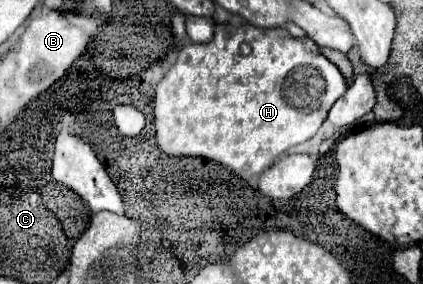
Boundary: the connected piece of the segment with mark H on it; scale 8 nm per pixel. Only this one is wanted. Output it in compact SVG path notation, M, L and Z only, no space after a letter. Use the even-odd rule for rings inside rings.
M246 24L244 26L244 32L234 32L230 34L228 28L218 28L216 34L214 34L214 40L208 42L208 44L190 44L190 46L184 46L174 62L174 66L168 70L168 74L162 78L162 82L158 84L156 88L156 96L154 96L154 128L156 128L156 144L160 146L162 152L166 152L168 156L202 156L206 160L214 160L230 170L234 170L240 178L252 178L256 174L262 174L266 168L272 166L274 158L280 156L282 152L286 152L288 148L296 146L296 144L302 144L306 142L308 138L312 138L318 128L322 126L328 110L332 108L332 104L346 92L346 86L344 86L344 78L340 74L340 70L328 60L322 56L320 48L316 46L314 40L310 38L294 38L288 34L286 28L256 28L252 24ZM242 42L248 42L252 46L252 52L248 56L242 56L240 54L240 44Z

